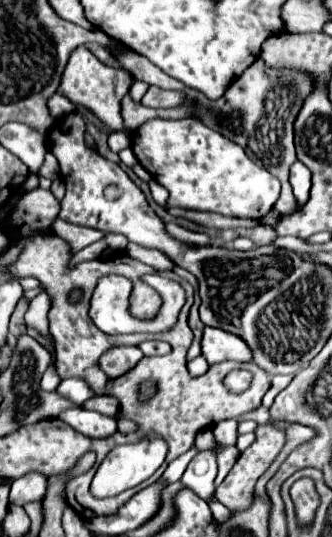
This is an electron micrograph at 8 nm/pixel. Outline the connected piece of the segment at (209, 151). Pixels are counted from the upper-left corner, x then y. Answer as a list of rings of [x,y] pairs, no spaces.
[[[150,119],[144,125],[140,125],[132,133],[132,151],[138,159],[138,163],[164,187],[168,189],[170,197],[166,201],[166,209],[182,207],[192,211],[210,211],[220,213],[224,217],[242,217],[242,219],[262,219],[268,215],[278,199],[280,183],[274,179],[274,175],[266,173],[262,167],[258,167],[254,161],[250,161],[242,147],[238,147],[234,141],[226,139],[224,135],[212,131],[210,127],[198,123],[196,119]]]

